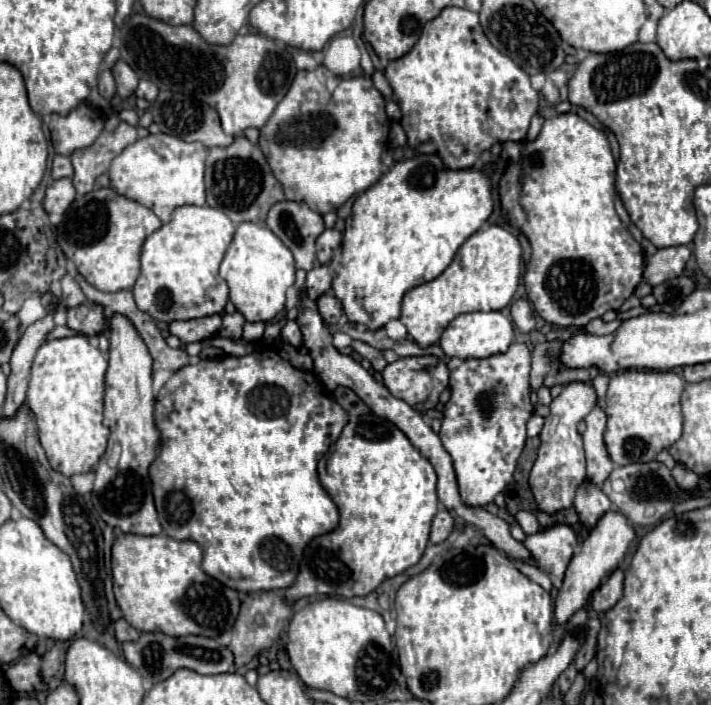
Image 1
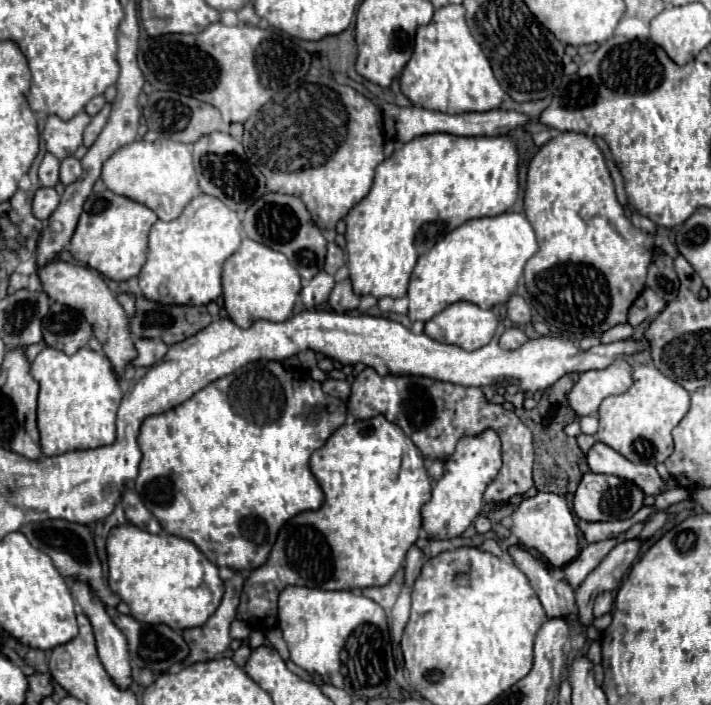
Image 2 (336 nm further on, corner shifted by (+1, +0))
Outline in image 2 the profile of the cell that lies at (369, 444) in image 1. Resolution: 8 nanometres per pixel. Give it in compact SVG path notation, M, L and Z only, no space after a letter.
M384 416L356 420L338 428L322 448L312 452L310 470L324 490L324 504L318 510L290 518L280 528L266 564L262 564L262 568L254 568L246 578L242 588L242 604L238 604L238 618L250 628L266 632L276 626L278 594L290 584L322 590L352 590L388 584L402 566L408 548L420 534L420 508L430 500L432 484L424 468L424 458L414 442Z

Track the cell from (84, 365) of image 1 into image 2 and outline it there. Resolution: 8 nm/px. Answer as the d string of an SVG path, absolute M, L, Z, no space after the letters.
M44 348L32 362L32 376L40 384L36 412L44 456L100 448L116 440L116 410L124 392L120 378L104 354L82 348L66 356L54 348Z

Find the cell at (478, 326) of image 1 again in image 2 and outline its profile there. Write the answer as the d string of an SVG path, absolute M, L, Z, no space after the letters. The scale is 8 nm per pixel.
M456 302L424 324L424 334L444 344L456 344L468 352L486 346L498 328L492 310L482 310L472 302Z

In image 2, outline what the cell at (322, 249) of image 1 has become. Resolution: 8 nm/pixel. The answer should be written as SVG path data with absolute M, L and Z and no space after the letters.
M334 242L328 244L328 256L326 256L324 270L330 272L330 274L336 274L336 270L342 268L342 266L344 266L344 252Z

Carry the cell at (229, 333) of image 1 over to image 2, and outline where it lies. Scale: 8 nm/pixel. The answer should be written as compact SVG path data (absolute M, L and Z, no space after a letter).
M136 340L134 348L136 348L136 354L138 354L130 362L134 368L150 366L150 364L158 362L168 352L168 346L164 342L160 342L160 340Z

